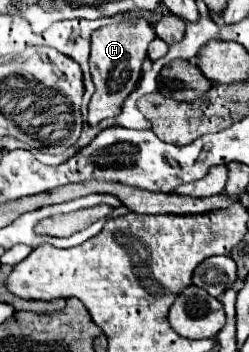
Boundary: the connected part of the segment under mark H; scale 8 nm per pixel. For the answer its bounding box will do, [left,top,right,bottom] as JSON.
[88,19,154,125]

